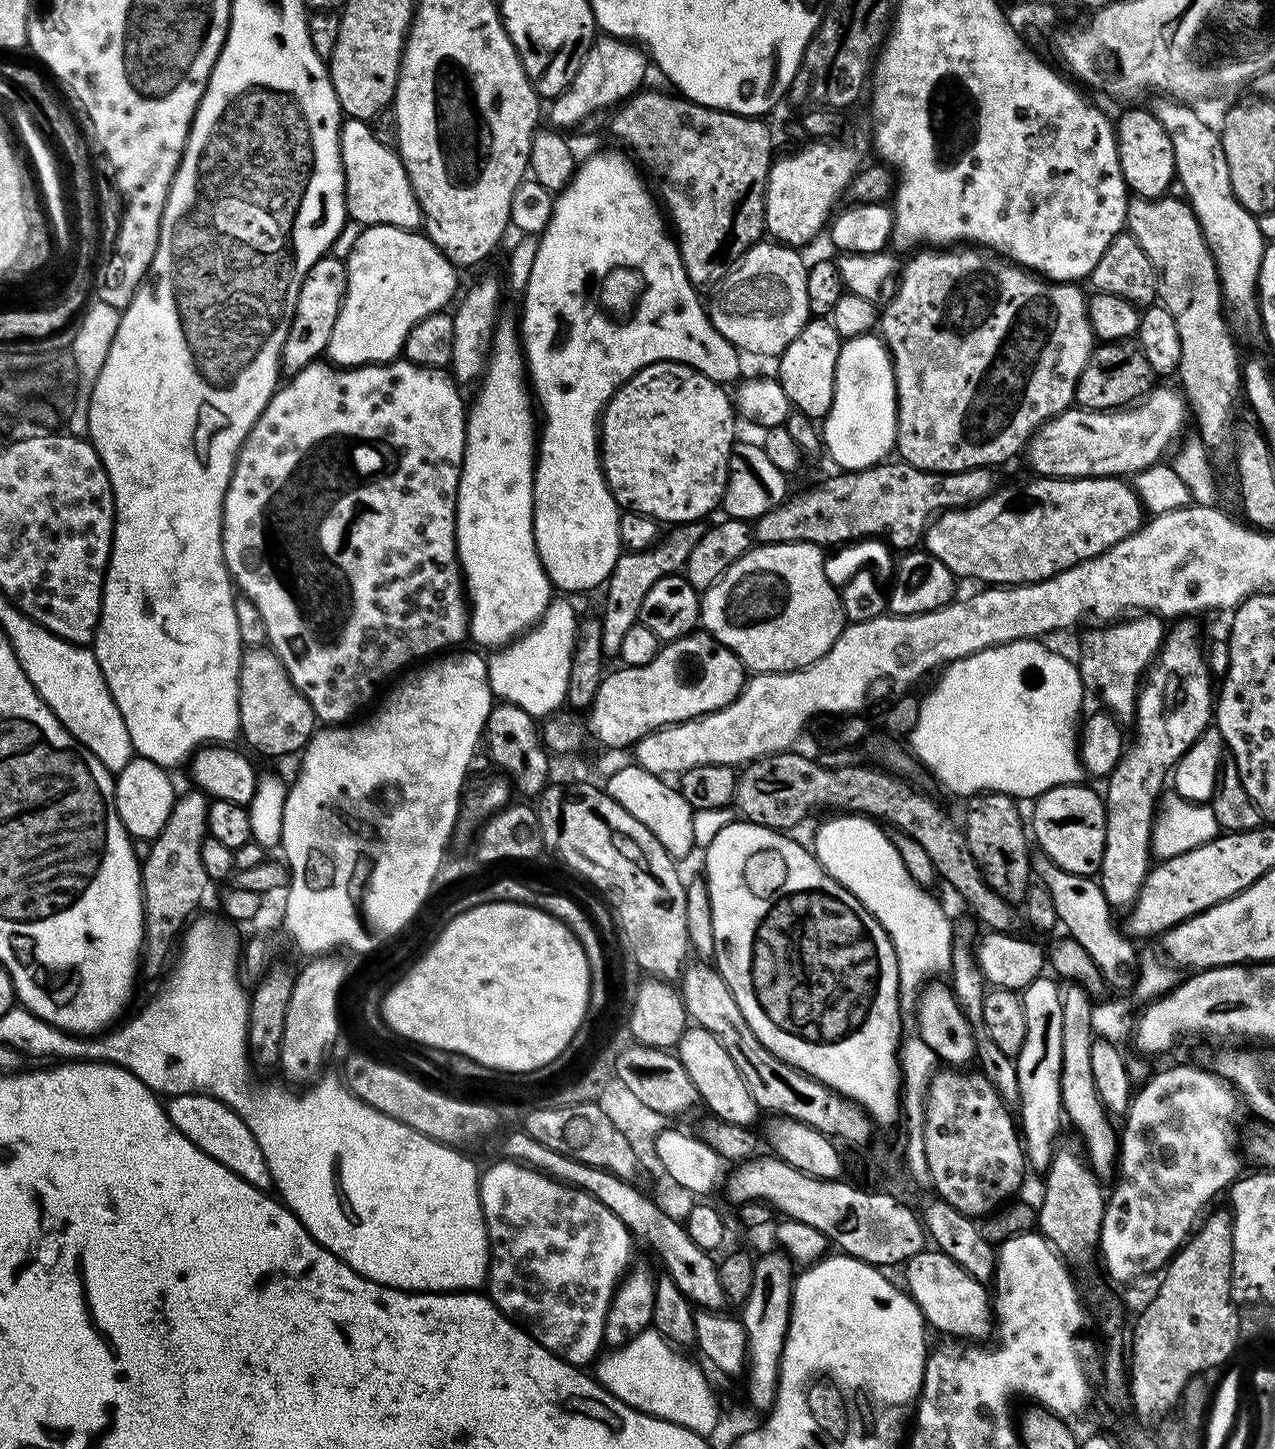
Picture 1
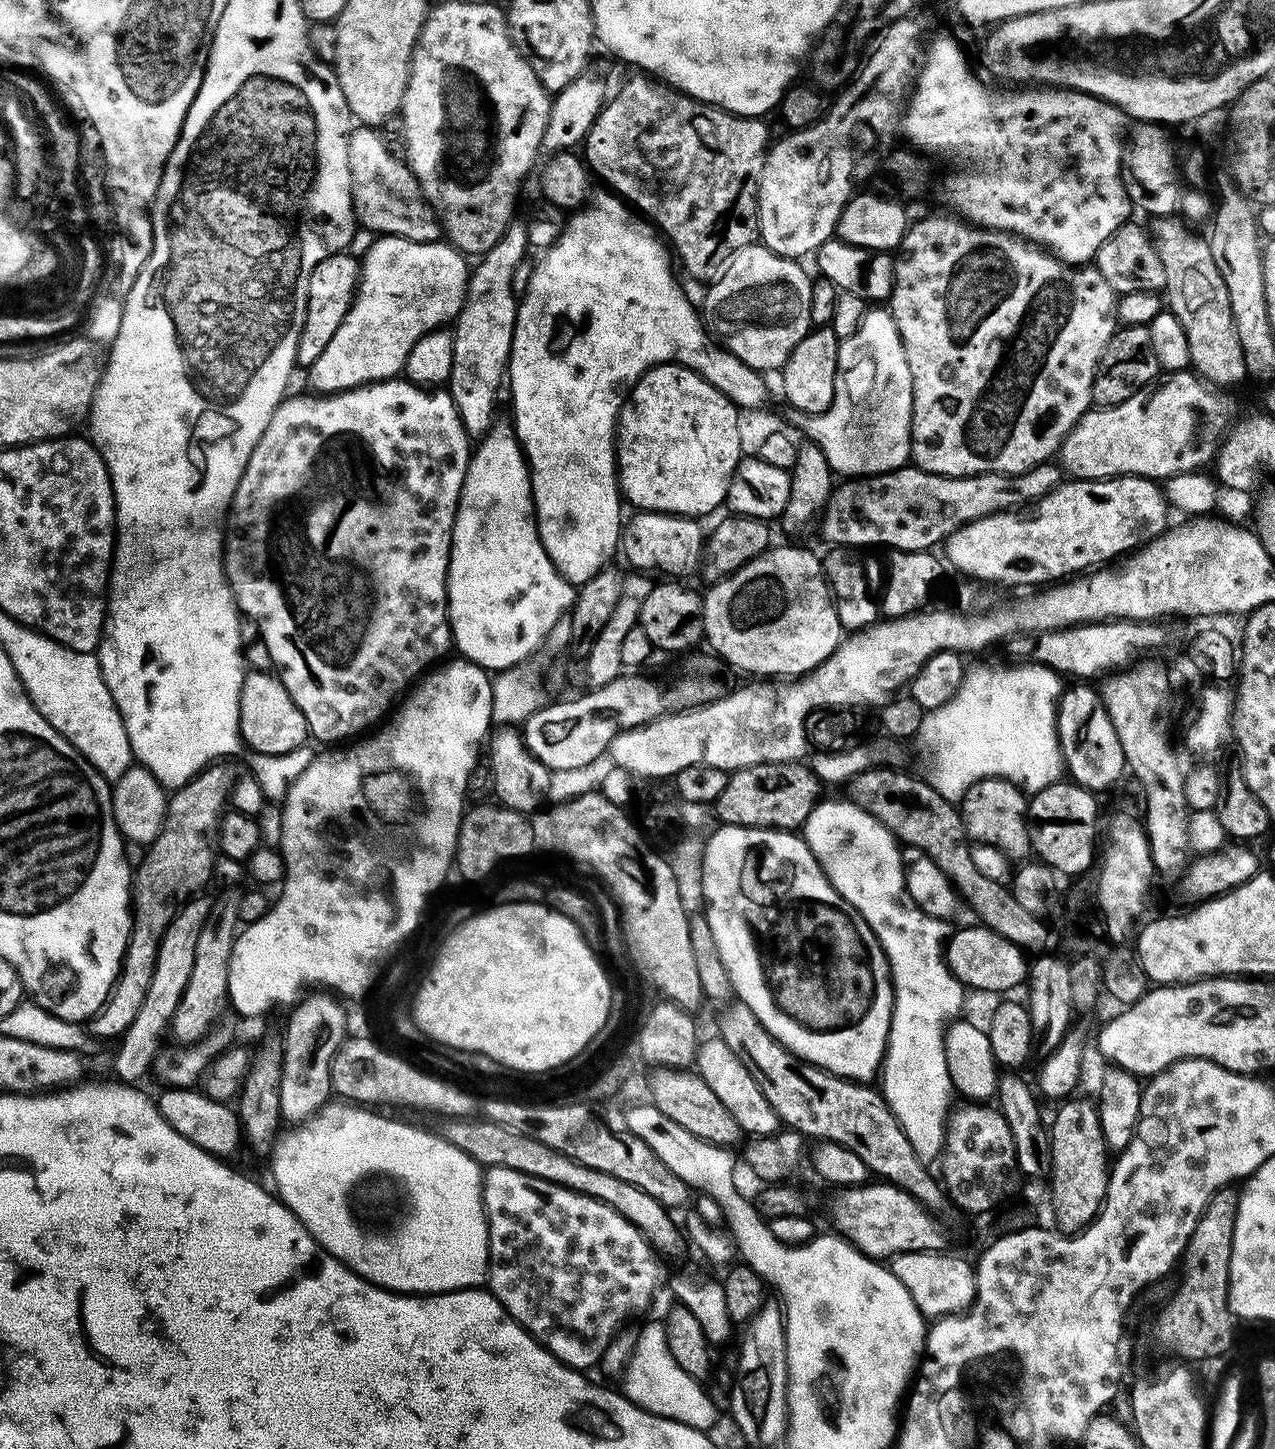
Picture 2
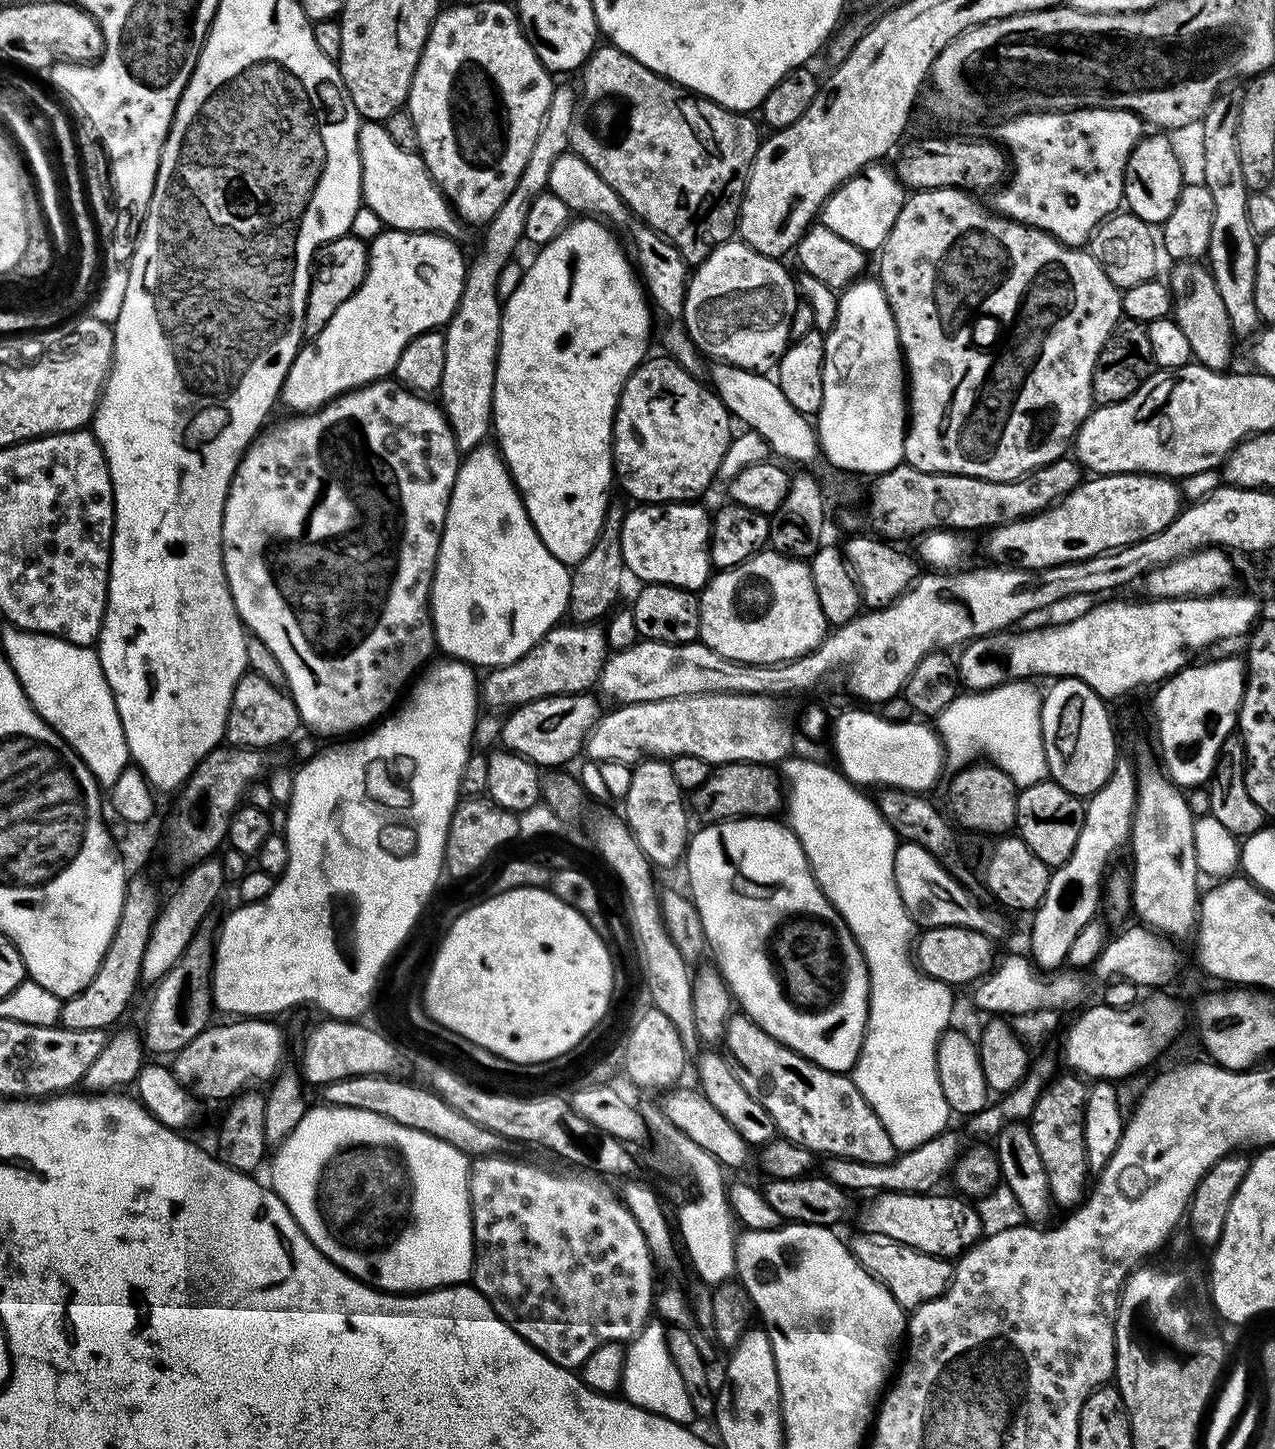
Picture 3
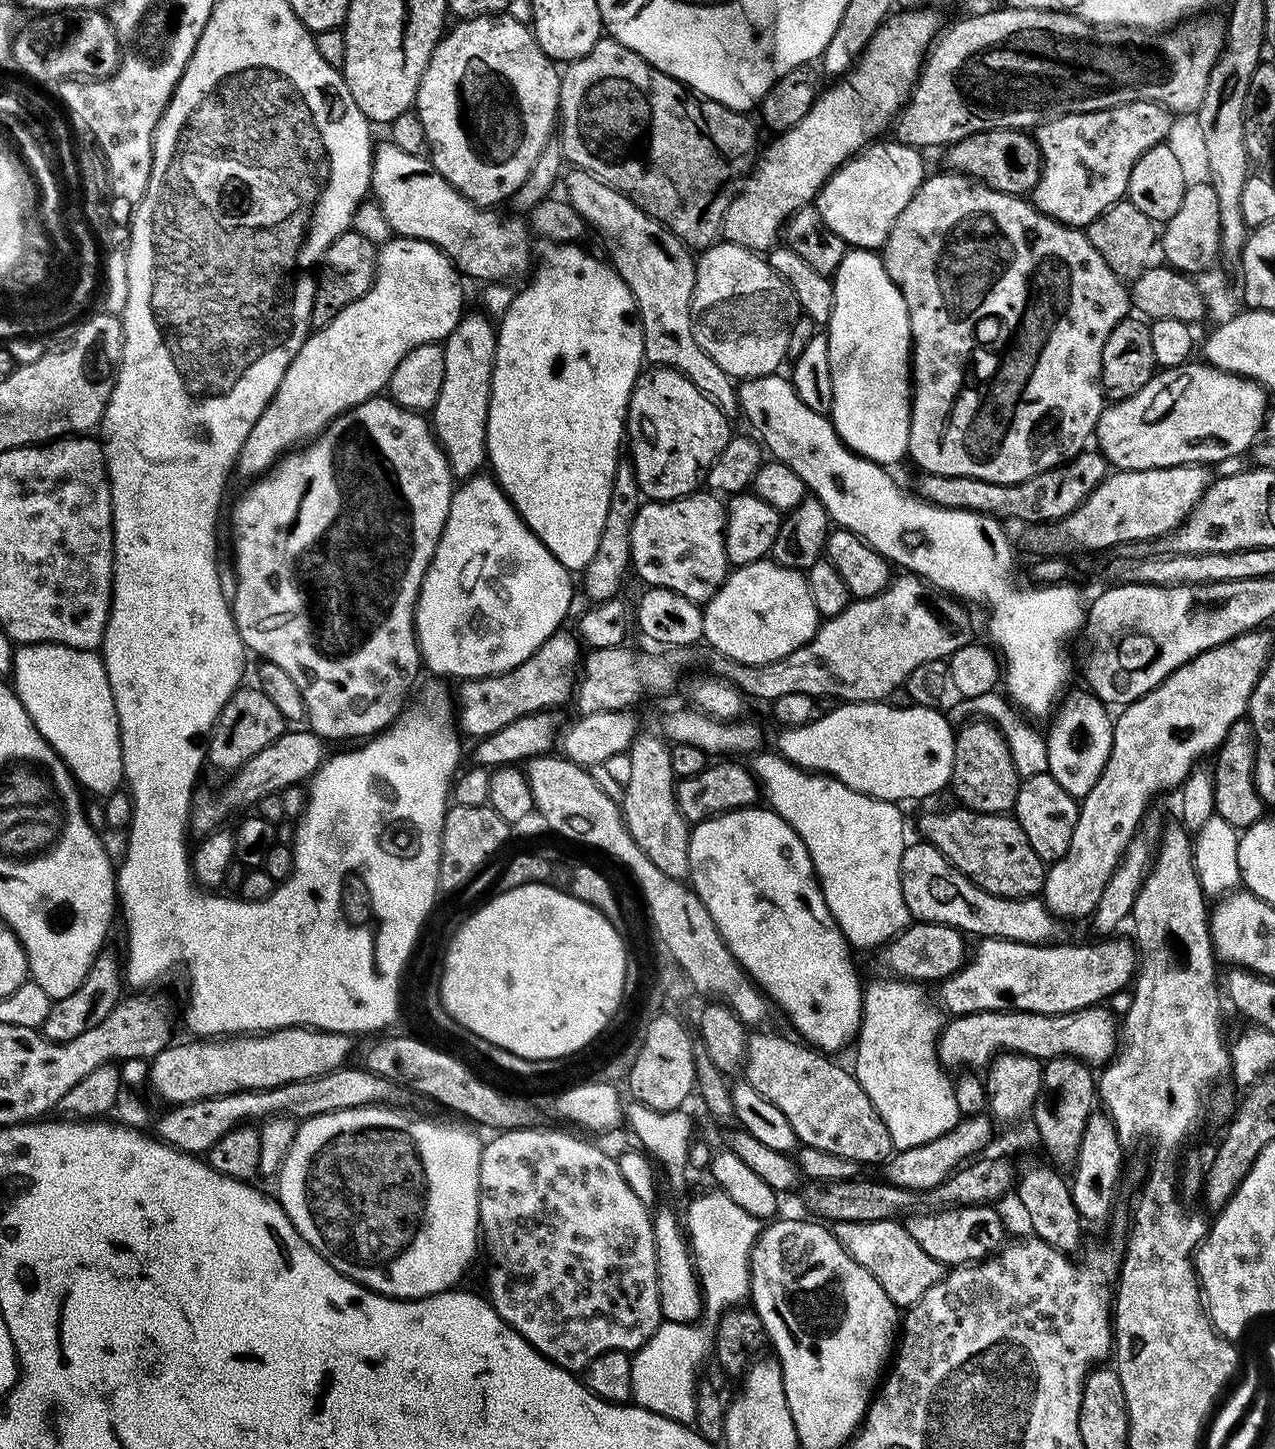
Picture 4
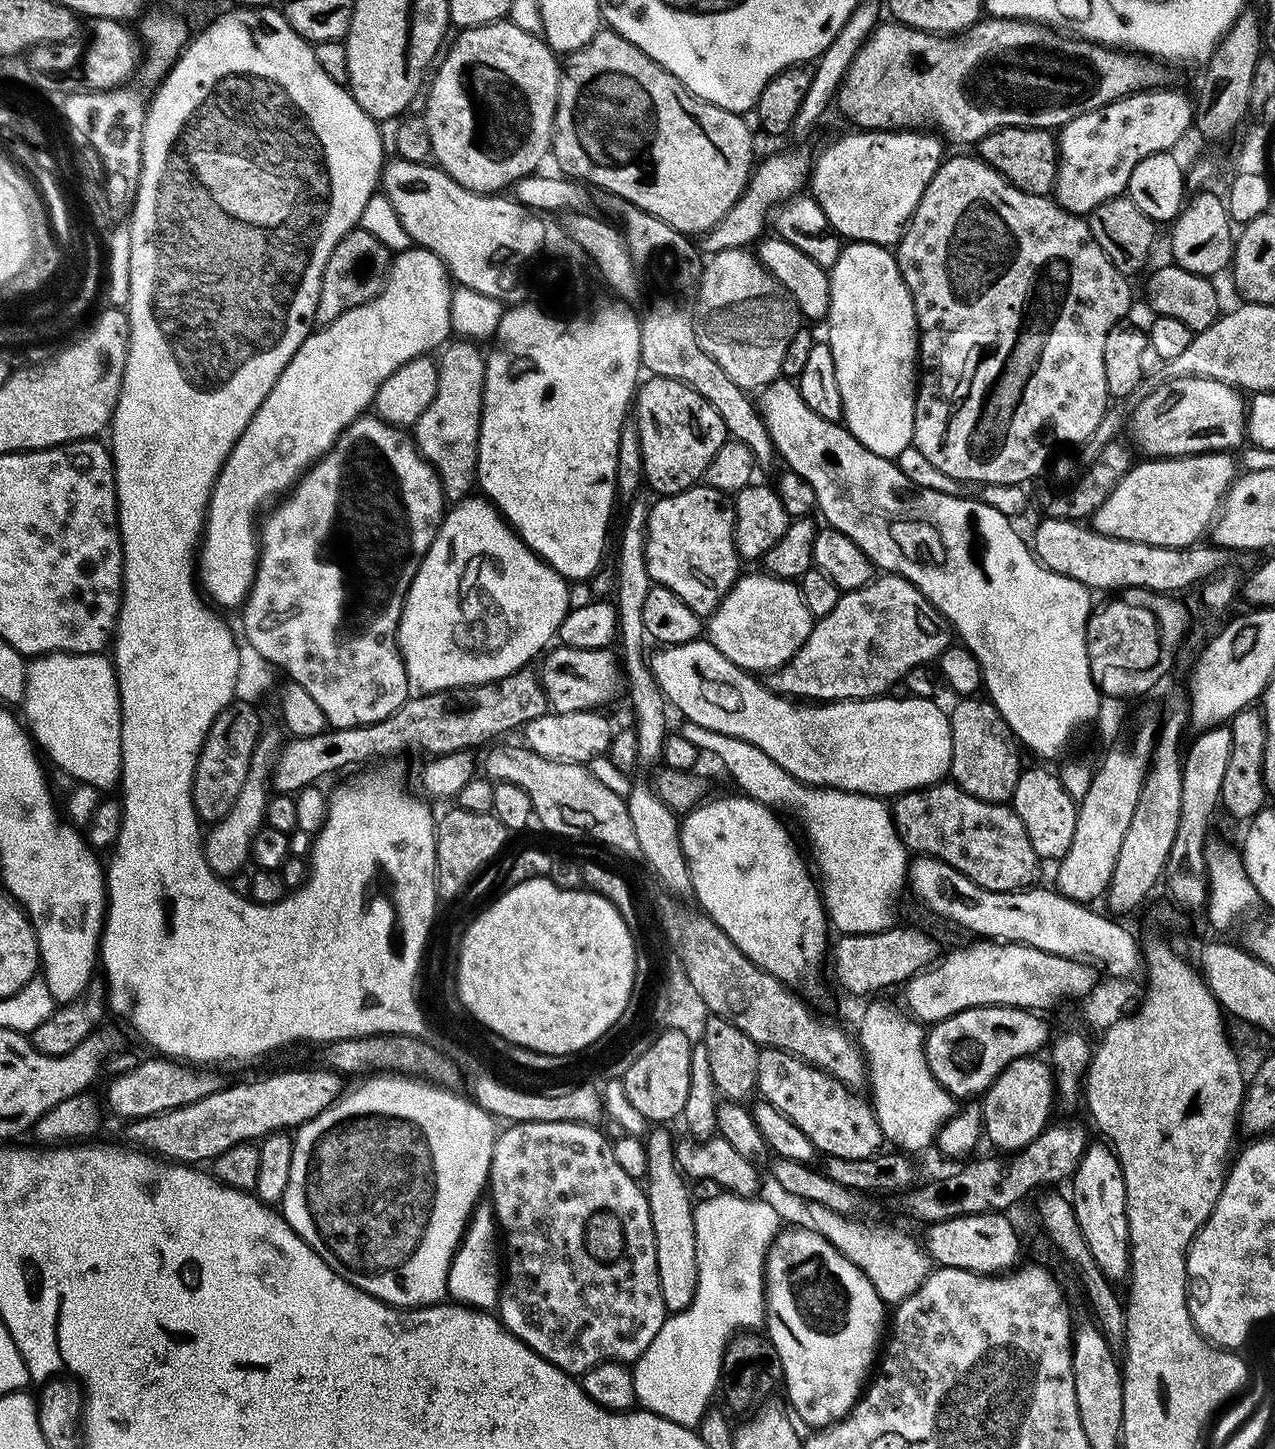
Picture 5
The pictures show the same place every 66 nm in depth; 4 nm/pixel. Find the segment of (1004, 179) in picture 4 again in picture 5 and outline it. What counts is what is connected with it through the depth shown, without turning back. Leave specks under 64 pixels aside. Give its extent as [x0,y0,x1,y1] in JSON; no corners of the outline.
[980,128,1060,196]

